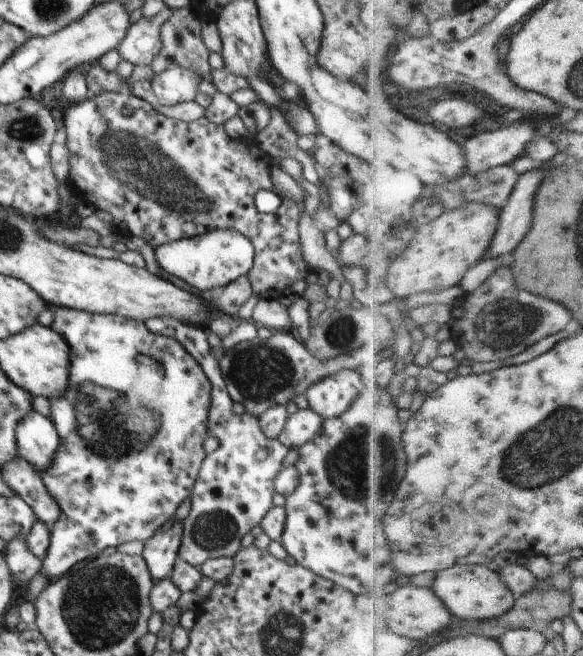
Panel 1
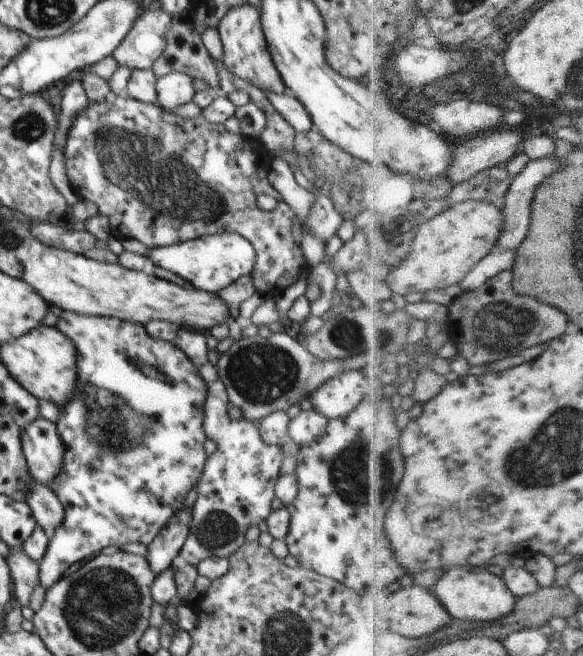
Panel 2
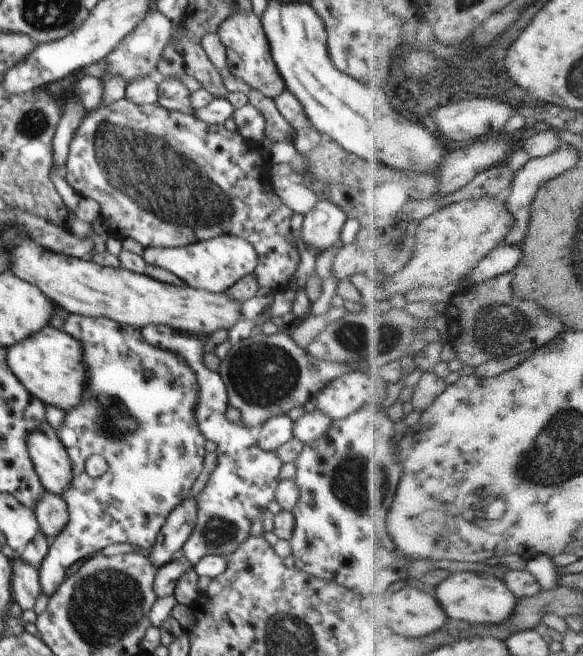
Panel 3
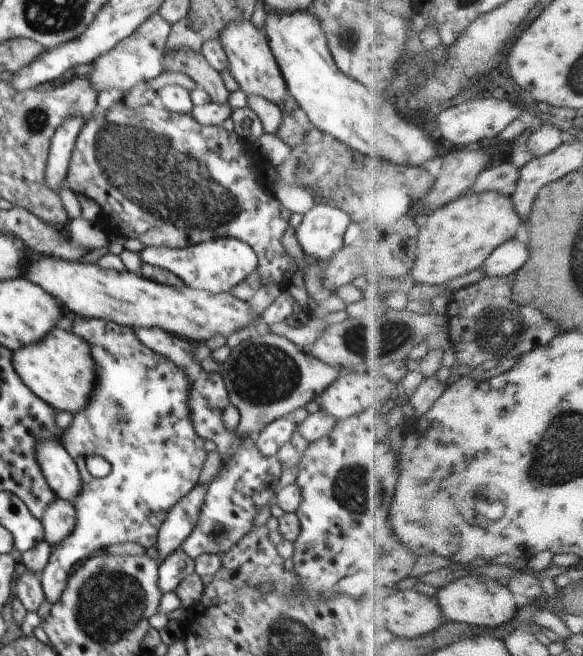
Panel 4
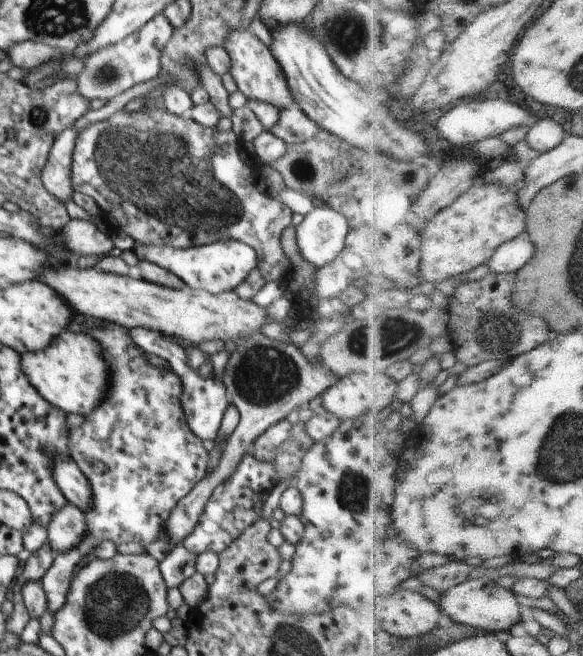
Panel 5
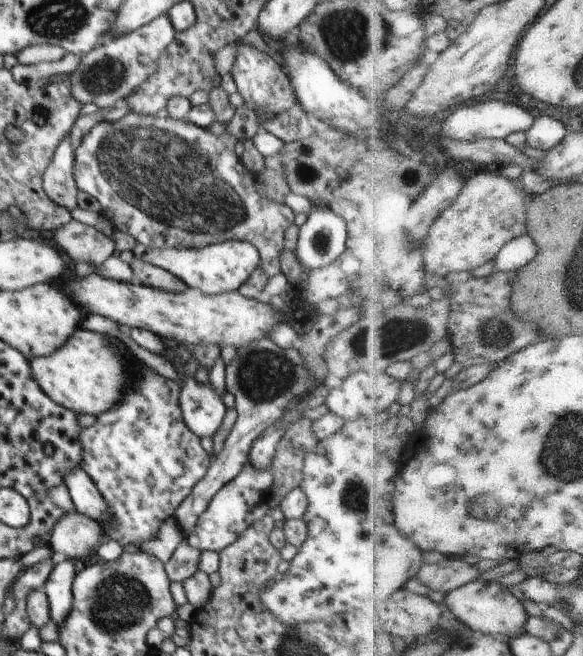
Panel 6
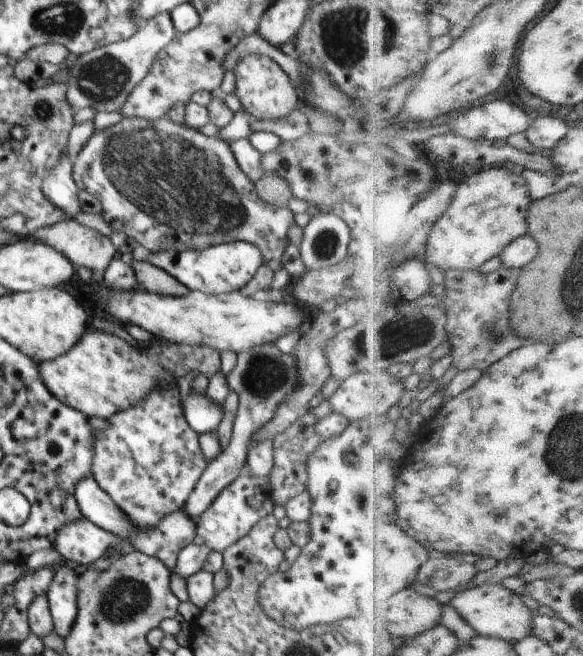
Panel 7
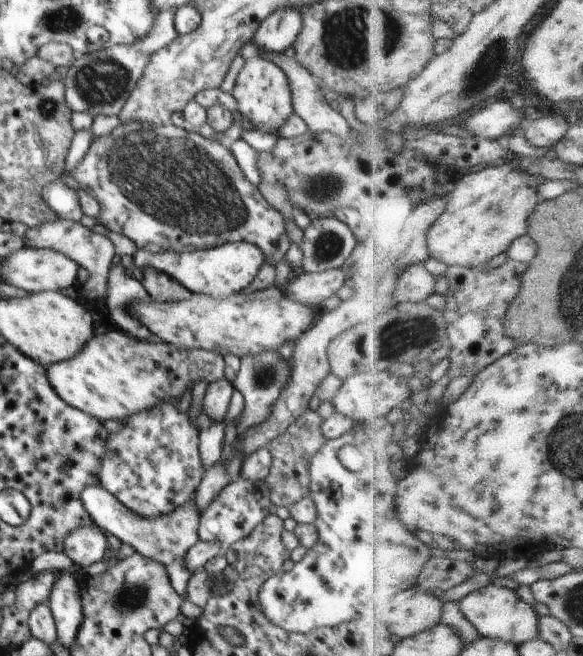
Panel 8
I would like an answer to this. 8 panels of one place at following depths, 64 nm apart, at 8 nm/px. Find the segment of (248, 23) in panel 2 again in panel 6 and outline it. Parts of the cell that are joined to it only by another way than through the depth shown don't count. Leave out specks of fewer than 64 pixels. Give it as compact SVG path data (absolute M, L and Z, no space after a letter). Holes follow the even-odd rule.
M236 43L236 60L231 70L231 75L237 86L237 92L244 99L244 104L250 110L264 110L275 118L278 114L290 110L297 103L294 88L290 84L289 76L272 56L260 52L248 44Z

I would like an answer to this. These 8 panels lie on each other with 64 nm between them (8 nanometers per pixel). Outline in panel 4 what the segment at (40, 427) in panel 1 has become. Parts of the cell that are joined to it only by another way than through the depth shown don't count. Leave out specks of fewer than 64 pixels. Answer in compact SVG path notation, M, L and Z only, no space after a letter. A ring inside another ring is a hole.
M38 440L34 454L54 494L58 499L74 504L74 498L82 488L82 478L76 462L69 456L68 451L56 440Z

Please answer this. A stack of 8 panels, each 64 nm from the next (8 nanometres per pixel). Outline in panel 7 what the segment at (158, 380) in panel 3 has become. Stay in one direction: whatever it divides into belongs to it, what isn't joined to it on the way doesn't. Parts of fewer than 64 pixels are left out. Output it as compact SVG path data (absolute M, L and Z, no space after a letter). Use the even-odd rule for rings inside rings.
M179 388L153 389L140 403L115 413L107 421L108 428L93 432L91 477L138 531L155 528L166 516L185 506L209 464L202 453L199 435L185 420ZM60 564L55 566L52 583L46 592L54 629L62 638L69 634L77 616L78 580L70 566Z

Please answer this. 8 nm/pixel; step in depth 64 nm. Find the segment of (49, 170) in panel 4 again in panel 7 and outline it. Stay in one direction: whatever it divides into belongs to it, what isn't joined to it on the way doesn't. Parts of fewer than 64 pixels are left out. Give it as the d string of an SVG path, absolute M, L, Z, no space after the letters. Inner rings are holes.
M67 146L61 159L43 179L41 192L53 206L60 208L68 217L82 212L79 204L79 189L73 178L73 162L68 158Z

